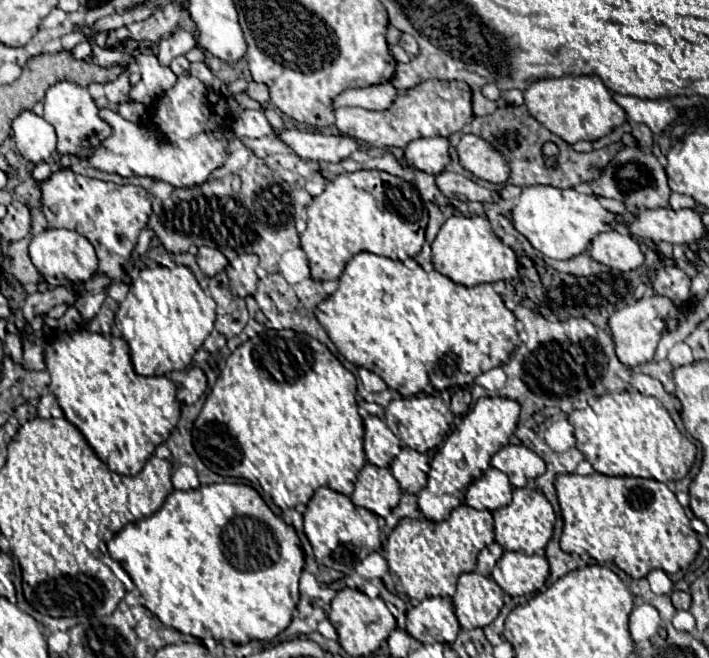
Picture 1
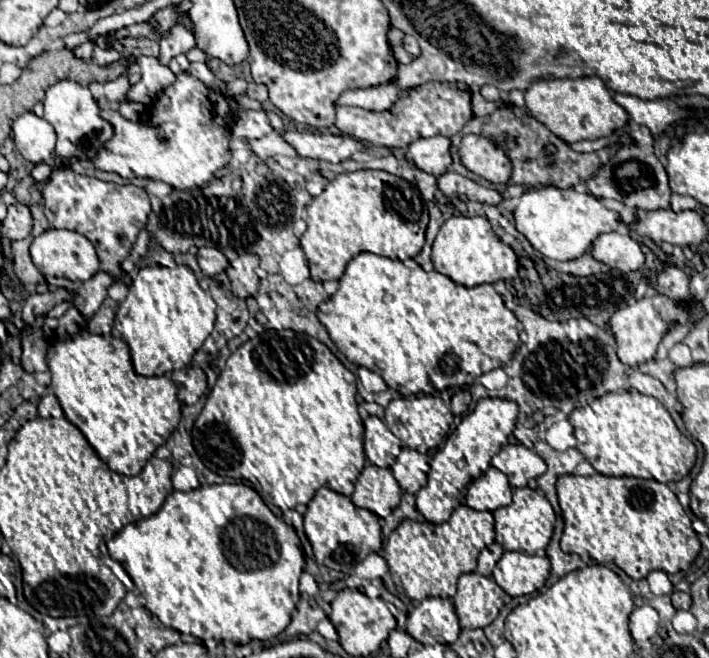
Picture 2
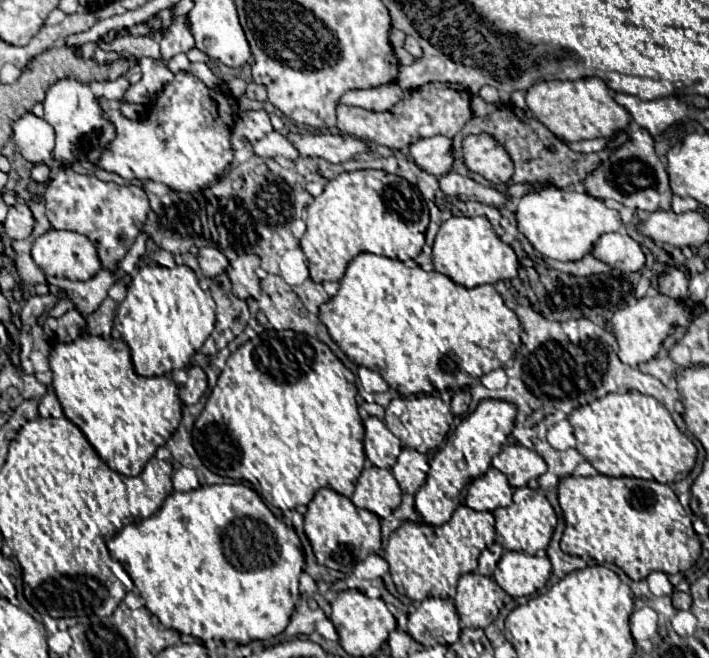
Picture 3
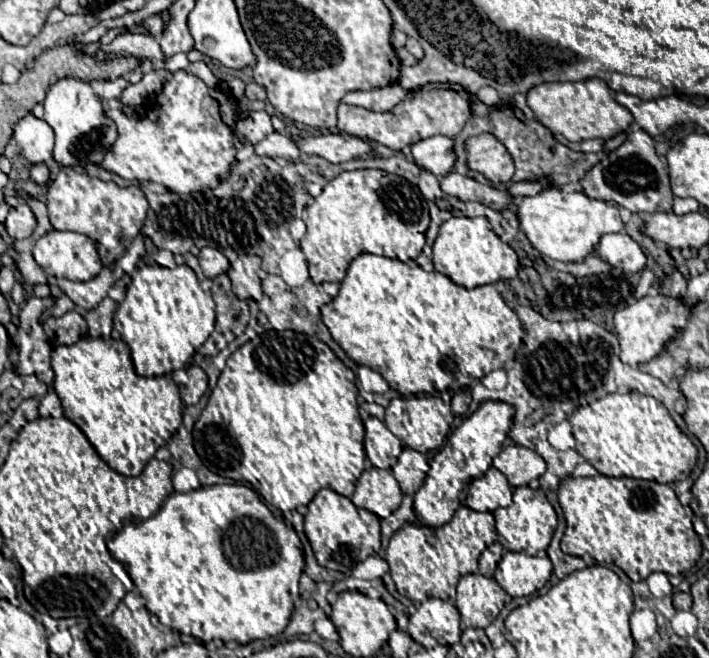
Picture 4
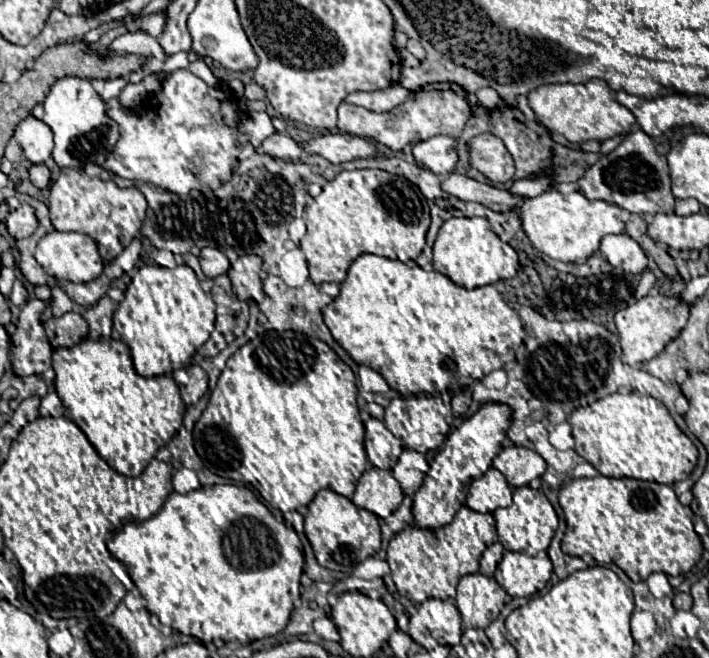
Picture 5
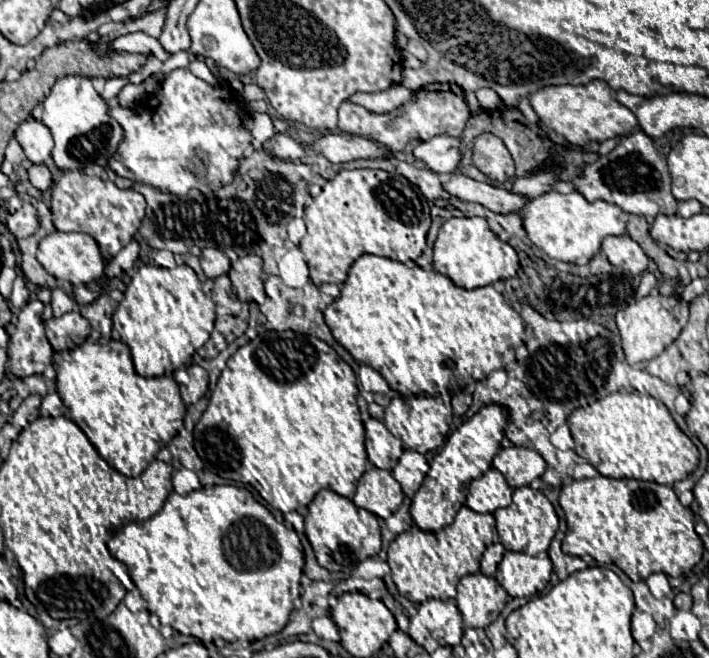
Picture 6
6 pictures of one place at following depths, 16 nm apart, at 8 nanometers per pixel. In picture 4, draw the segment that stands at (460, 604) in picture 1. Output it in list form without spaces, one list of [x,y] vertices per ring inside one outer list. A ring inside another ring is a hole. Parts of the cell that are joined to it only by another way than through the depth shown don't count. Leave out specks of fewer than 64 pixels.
[[[466,574],[458,582],[456,608],[466,628],[486,628],[496,620],[504,606],[506,592],[494,578],[482,574]]]

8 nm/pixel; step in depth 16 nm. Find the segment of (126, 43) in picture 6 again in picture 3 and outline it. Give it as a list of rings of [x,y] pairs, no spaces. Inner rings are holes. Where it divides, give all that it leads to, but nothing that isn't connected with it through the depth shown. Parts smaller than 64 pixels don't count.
[[[124,34],[124,36],[116,36],[106,50],[114,50],[118,54],[124,54],[124,56],[136,56],[136,58],[142,58],[142,56],[148,56],[148,58],[156,58],[160,60],[160,46],[154,38],[150,36],[132,36],[132,34]]]

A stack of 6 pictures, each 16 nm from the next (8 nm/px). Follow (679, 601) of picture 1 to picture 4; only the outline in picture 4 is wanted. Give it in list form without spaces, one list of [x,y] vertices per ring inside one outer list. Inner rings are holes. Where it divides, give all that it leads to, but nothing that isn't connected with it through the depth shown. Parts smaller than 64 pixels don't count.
[[[674,592],[674,608],[676,610],[690,610],[692,608],[692,596],[684,592]]]

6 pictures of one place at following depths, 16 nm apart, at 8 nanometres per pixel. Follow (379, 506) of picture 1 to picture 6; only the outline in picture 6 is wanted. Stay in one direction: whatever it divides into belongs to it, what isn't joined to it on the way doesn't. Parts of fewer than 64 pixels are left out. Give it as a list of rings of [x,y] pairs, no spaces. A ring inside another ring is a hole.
[[[368,468],[362,478],[358,480],[356,496],[352,502],[358,508],[366,508],[368,512],[376,514],[378,518],[386,519],[398,510],[404,500],[404,492],[400,484],[388,470]]]

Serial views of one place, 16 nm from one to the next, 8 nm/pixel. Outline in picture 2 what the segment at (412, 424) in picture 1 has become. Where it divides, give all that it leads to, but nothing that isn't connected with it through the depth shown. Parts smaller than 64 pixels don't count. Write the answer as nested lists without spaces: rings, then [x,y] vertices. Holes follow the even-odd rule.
[[[421,394],[418,397],[412,395],[392,400],[385,409],[384,421],[406,446],[425,454],[432,448],[438,448],[450,433],[450,424],[453,422],[454,415],[451,413],[452,421],[449,423],[445,416],[448,411],[450,411],[449,404],[441,397],[429,394]]]

